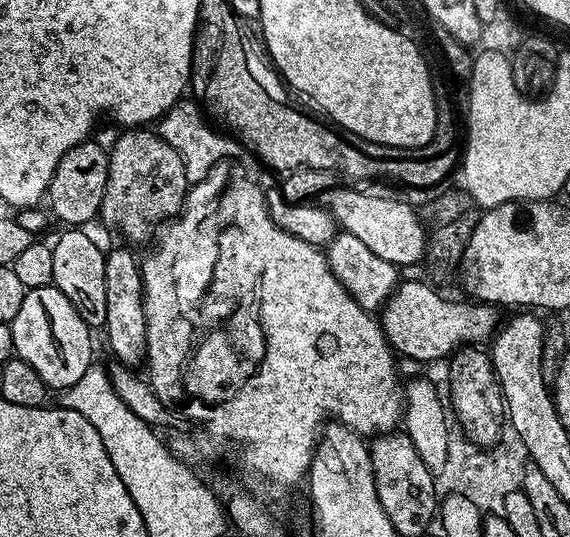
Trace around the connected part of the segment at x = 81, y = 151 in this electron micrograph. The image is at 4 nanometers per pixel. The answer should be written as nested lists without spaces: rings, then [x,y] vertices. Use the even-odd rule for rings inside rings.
[[[86,139],[78,146],[66,150],[66,154],[62,154],[62,158],[50,178],[46,204],[51,215],[55,219],[57,216],[64,226],[88,226],[84,224],[90,223],[92,219],[95,221],[99,217],[108,181],[109,149],[95,144],[94,140]]]

